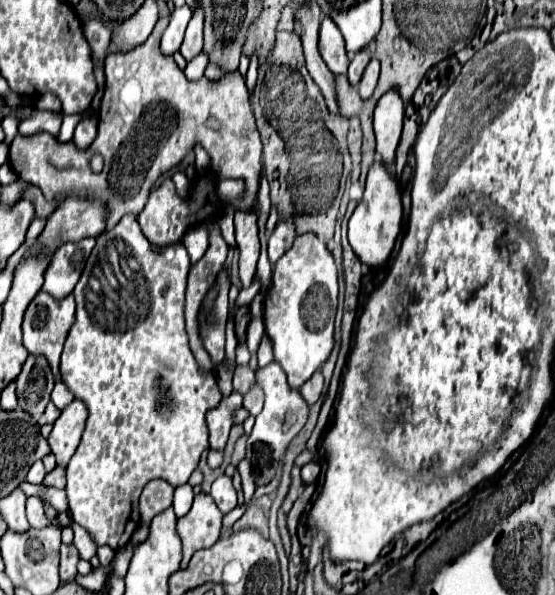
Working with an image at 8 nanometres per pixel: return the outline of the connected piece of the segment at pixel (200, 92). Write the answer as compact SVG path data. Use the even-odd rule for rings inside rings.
M169 18L159 20L143 44L127 52L113 52L105 58L107 86L99 108L97 138L89 148L79 150L73 140L59 142L57 136L49 132L37 132L33 136L17 134L9 146L11 168L25 182L39 186L47 200L59 196L95 196L103 200L107 208L107 230L115 228L125 214L137 216L155 180L177 166L197 144L211 156L211 176L215 180L245 178L251 184L239 206L255 206L263 170L263 150L245 76L235 70L219 80L201 78L199 82L189 82L173 56L165 56L159 50L159 40L167 24ZM93 154L101 154L105 160L99 174L93 174L89 168Z

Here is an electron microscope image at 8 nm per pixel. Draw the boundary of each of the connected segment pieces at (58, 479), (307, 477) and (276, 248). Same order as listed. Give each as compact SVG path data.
M55 466L55 470L51 470L51 472L45 476L43 484L55 486L55 488L65 488L65 468L63 468L63 466Z
M317 460L309 462L307 466L303 466L303 468L301 468L301 480L303 480L303 484L313 484L313 482L317 480L319 472L321 472L321 466L319 466Z
M285 220L279 222L277 228L273 230L273 234L269 236L269 244L267 244L267 252L269 252L269 260L271 264L275 264L293 244L295 240L295 230L293 230L293 222Z

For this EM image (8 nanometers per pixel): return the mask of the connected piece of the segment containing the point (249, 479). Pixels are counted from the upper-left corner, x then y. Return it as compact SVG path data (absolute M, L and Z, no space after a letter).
M242 460L237 468L241 475L241 485L245 493L251 493L249 498L252 497L255 488L255 474L253 472L252 464L247 460Z

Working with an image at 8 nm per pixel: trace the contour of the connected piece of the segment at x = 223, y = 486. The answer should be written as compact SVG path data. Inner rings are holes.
M227 474L219 476L219 478L213 482L213 486L211 486L211 496L213 496L215 504L219 506L219 510L221 510L223 514L231 512L231 510L237 506L237 490L235 490L235 486L233 486L233 480L231 480Z

